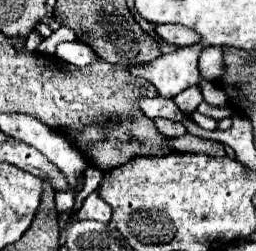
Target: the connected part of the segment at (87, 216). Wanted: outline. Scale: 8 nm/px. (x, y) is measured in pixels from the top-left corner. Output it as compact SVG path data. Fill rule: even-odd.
M92 192L84 200L82 208L80 210L74 210L74 214L68 216L68 222L66 224L74 222L74 220L98 220L98 222L106 222L108 224L110 222L110 216L112 216L112 208L96 192Z

